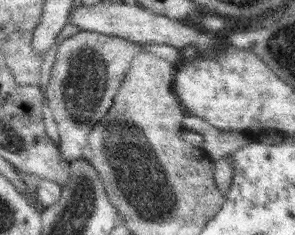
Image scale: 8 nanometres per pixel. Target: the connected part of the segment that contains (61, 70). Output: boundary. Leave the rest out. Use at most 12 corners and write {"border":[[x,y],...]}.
{"border":[[89,31],[58,44],[44,93],[66,162],[110,112],[123,74],[172,45]]}

